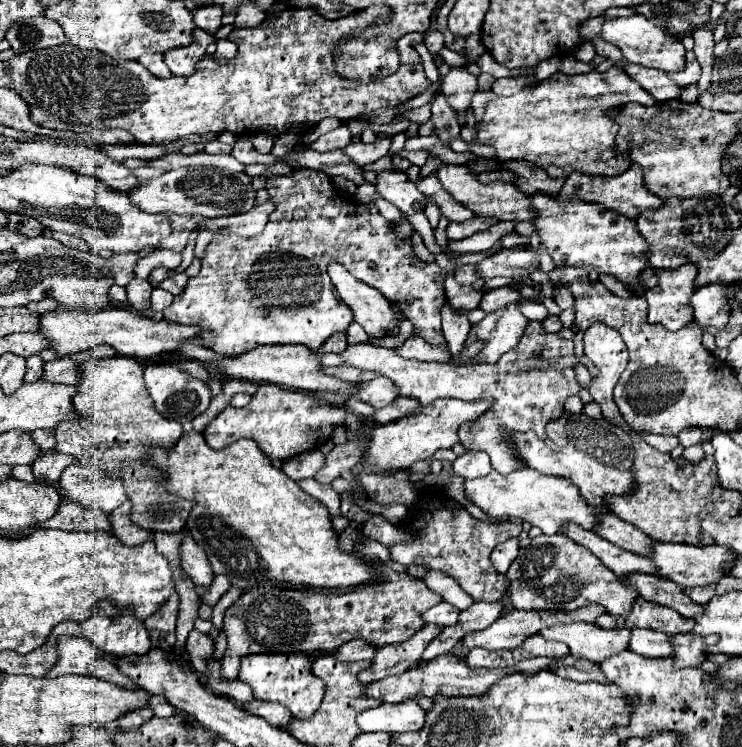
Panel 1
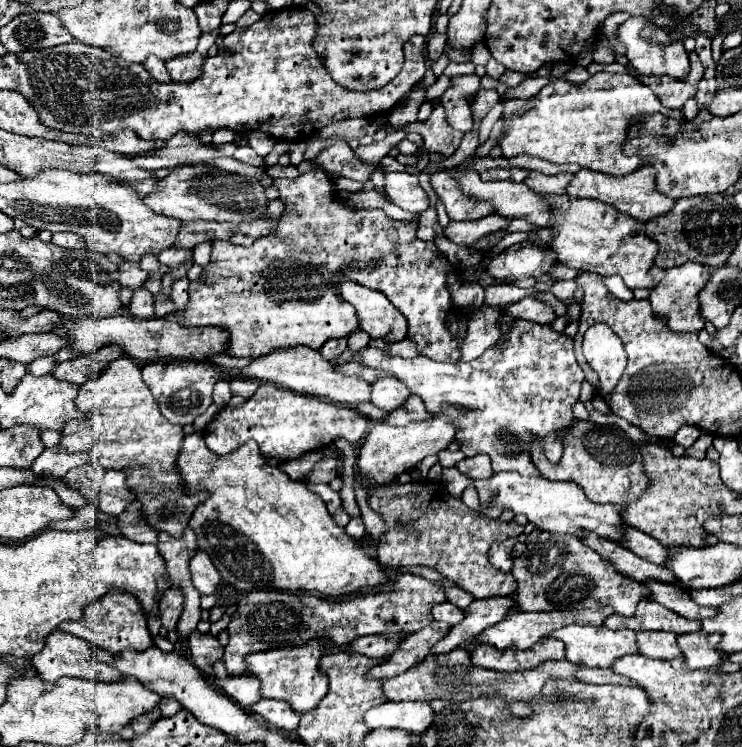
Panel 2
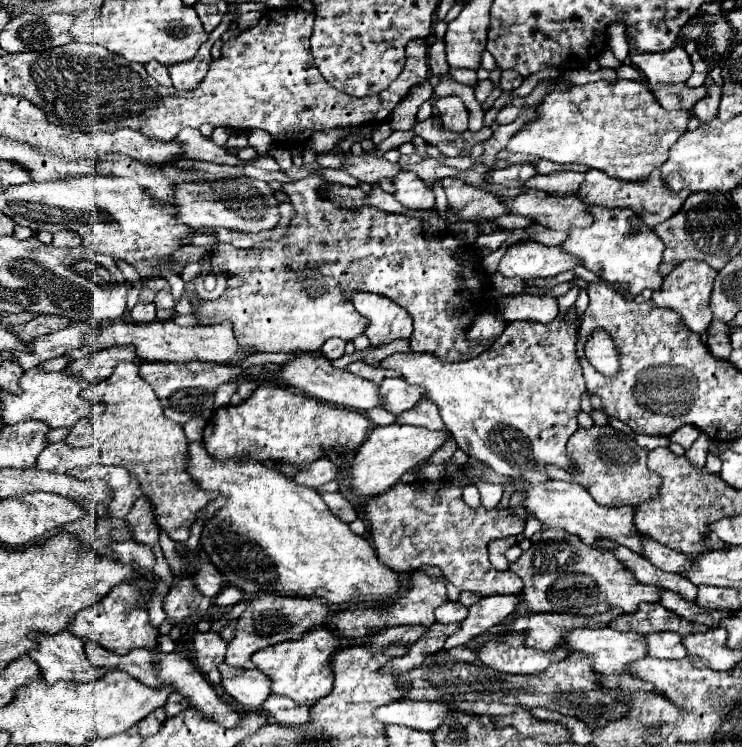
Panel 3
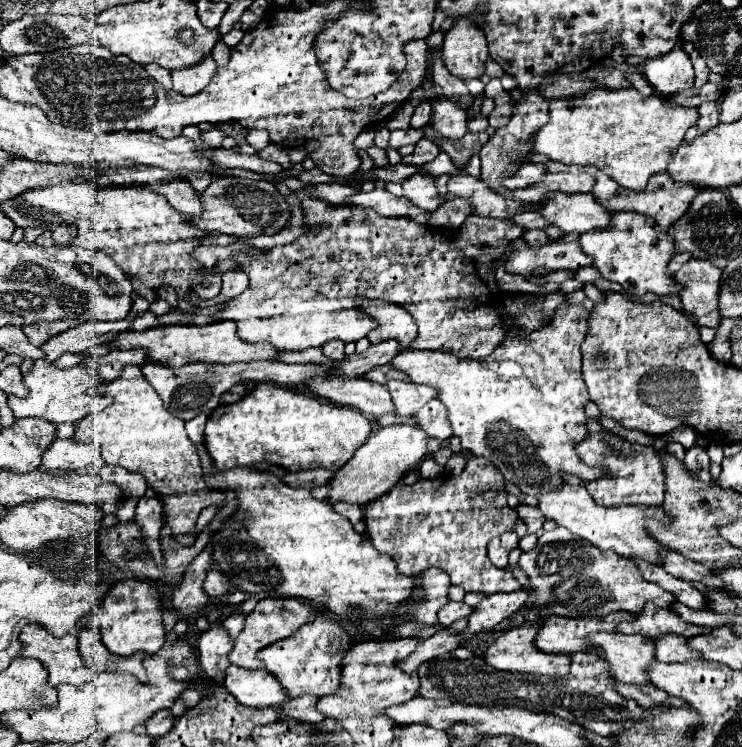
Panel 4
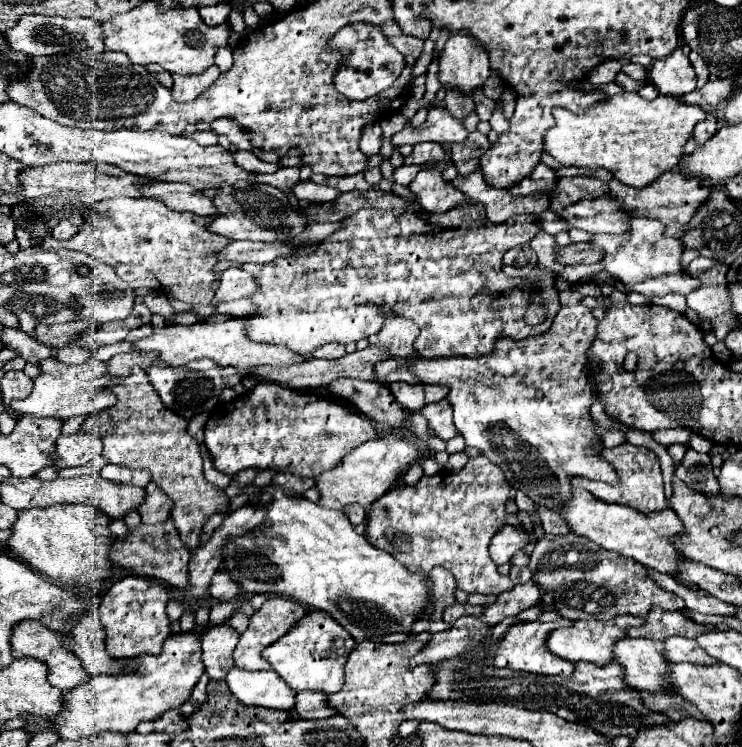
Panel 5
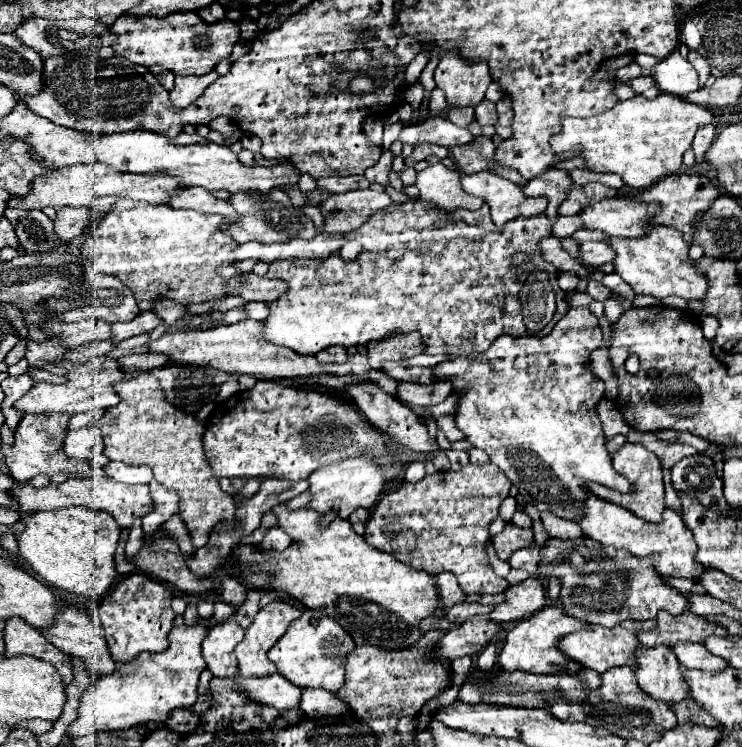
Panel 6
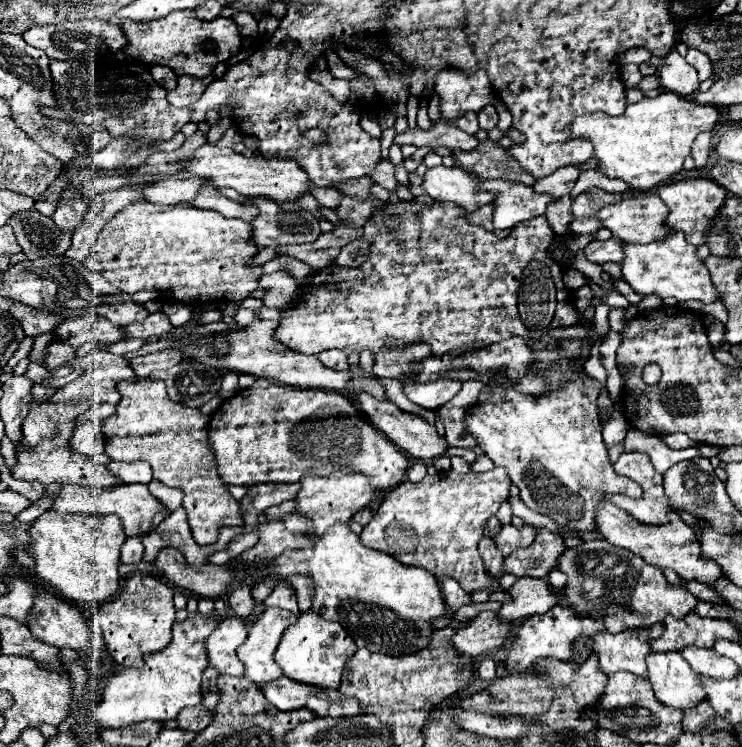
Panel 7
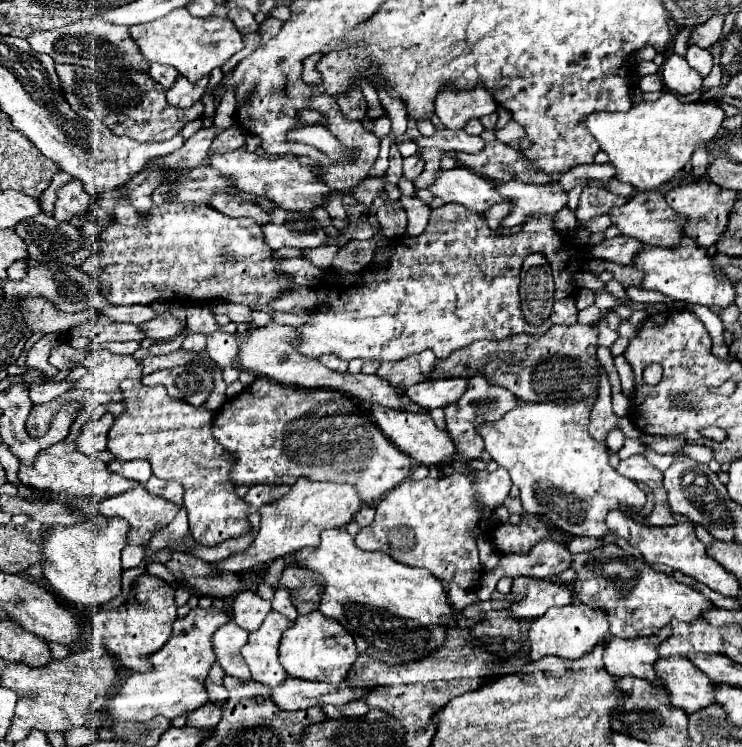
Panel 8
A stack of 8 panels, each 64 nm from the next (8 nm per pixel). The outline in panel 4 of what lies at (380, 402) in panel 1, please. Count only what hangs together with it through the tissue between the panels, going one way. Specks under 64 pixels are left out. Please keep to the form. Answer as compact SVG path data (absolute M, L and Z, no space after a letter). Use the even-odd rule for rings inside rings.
M390 380L386 388L392 396L396 414L400 416L412 416L412 412L420 410L428 400L436 398L432 388L422 384L412 384L408 380Z

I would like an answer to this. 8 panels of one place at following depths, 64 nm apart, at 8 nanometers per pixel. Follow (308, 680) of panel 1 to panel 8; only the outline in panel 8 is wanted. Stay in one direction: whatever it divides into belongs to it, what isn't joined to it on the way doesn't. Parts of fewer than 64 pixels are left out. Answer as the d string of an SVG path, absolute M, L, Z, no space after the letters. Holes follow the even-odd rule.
M310 612L306 616L298 616L294 626L290 626L280 640L280 664L292 678L308 680L308 682L326 682L340 684L348 668L354 664L358 656L356 644L352 636L344 630L344 626L332 618L324 618L320 612Z

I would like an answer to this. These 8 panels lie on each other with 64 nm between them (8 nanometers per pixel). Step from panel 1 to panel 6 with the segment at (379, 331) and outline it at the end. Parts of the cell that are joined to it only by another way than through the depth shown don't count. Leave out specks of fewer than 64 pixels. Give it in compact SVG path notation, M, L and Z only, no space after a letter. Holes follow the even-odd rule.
M394 332L398 336L390 336L386 340L378 340L378 342L370 342L368 344L368 358L370 358L370 366L380 370L382 368L382 360L386 358L402 358L402 356L412 356L422 352L422 338L420 332Z

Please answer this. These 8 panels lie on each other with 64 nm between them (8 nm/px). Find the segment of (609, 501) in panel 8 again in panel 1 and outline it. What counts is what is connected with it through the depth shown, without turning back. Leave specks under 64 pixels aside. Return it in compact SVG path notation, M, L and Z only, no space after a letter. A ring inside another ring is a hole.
M532 322L528 324L528 332L524 332L524 340L520 340L520 344L512 350L506 352L500 360L500 364L480 364L476 368L456 368L454 364L436 364L436 362L418 362L418 360L410 360L410 358L402 358L400 354L396 354L396 350L388 350L388 348L380 348L374 344L348 344L344 352L340 352L344 364L360 368L360 370L370 370L376 374L382 374L386 378L390 378L398 392L402 396L414 398L418 400L422 406L432 404L438 398L458 398L458 400L478 400L478 398L494 398L494 406L488 408L476 422L472 424L464 424L460 428L460 440L466 446L466 450L484 450L488 452L492 466L500 468L500 472L508 472L508 468L516 468L516 464L520 464L520 468L524 466L512 446L510 446L510 432L518 430L518 432L528 432L534 430L536 434L544 434L544 424L546 420L554 420L554 416L558 416L560 412L564 412L564 400L568 396L576 396L580 390L580 384L576 382L574 376L574 364L576 364L576 356L574 356L574 342L572 340L562 340L556 334L542 334L542 324L540 322Z

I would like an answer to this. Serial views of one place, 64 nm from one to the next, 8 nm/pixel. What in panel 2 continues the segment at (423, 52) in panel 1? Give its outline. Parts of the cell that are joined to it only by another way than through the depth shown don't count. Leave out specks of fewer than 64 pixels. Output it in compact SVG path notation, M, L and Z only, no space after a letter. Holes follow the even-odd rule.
M424 56L424 58L426 58L426 76L424 76L424 80L414 88L414 92L410 92L396 108L390 110L390 120L388 120L388 122L390 122L392 126L402 126L402 124L416 122L416 112L418 112L418 108L420 108L420 104L422 104L422 100L424 100L424 90L436 82L436 76L434 76L434 72L432 72L432 62L430 62L428 56Z

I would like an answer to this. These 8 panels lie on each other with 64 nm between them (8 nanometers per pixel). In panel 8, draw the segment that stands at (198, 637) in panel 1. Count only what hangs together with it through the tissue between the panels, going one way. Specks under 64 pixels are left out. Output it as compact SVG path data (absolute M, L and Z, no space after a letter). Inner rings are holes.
M234 620L220 626L212 636L212 646L216 654L216 664L230 676L236 676L240 680L250 678L250 670L240 656L240 648L246 644L248 632L240 628Z

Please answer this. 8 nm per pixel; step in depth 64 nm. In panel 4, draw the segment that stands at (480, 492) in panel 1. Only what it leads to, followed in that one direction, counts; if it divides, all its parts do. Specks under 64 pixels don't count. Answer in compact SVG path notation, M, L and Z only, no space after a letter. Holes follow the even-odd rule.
M562 484L558 488L550 488L548 492L538 494L538 508L546 520L554 520L556 526L568 528L574 536L590 542L600 550L614 550L620 556L636 556L644 558L652 564L658 564L658 542L644 530L646 518L664 518L664 512L658 508L644 508L644 506L616 506L604 508L598 506L584 486L570 486Z

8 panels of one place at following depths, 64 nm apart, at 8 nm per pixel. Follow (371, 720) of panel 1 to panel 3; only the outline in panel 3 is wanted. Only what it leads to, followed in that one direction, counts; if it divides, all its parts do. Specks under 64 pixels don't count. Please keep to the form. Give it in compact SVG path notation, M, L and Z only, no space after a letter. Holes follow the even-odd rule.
M398 700L374 710L374 718L382 724L398 724L416 730L436 730L450 716L450 708L444 702L412 702Z

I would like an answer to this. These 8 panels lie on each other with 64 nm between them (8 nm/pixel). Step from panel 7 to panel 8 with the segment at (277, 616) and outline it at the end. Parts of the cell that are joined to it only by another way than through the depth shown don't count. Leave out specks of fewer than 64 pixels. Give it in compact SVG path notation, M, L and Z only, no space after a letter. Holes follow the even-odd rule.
M270 610L262 626L250 632L248 644L242 646L240 652L252 672L252 680L262 682L266 686L276 686L280 684L280 680L288 678L288 674L278 662L278 644L282 632L292 624L294 622L288 620L284 614Z

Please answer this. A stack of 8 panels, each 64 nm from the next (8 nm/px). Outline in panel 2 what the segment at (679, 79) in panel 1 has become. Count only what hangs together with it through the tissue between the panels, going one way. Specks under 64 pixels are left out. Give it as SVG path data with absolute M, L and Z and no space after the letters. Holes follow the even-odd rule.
M690 52L690 74L684 78L688 84L698 84L698 80L704 76L704 66L698 60L696 52Z

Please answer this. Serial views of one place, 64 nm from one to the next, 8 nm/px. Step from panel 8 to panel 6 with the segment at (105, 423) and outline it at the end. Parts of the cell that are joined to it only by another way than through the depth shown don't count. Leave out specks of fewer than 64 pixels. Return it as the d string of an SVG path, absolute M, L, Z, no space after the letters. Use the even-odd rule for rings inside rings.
M92 424L84 426L80 430L68 432L64 438L62 450L72 460L92 460L94 456L102 454L102 450L104 450L102 434Z

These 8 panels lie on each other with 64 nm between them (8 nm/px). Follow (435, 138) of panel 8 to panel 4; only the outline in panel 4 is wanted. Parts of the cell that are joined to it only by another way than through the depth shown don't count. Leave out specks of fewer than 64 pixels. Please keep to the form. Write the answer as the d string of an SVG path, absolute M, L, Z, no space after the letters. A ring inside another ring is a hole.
M456 100L434 101L432 103L431 125L442 138L462 138L466 128L466 110ZM396 130L390 134L390 146L388 148L400 148L404 144L416 144L422 136L420 134L414 134L414 130L408 130L408 132L402 132L402 130Z

